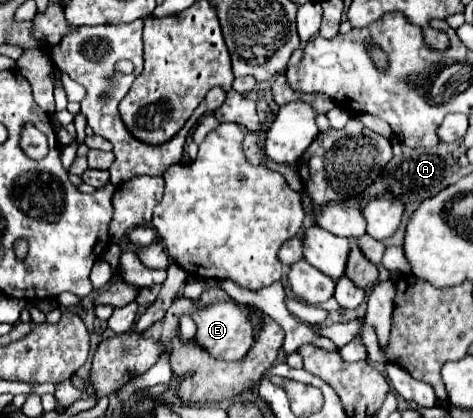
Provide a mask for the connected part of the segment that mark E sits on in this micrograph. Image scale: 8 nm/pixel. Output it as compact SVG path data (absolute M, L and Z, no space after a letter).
M215 303L195 313L193 319L197 323L194 339L208 353L217 355L217 359L225 359L225 361L241 359L253 345L253 329L251 329L251 323L247 321L247 311L237 303Z

